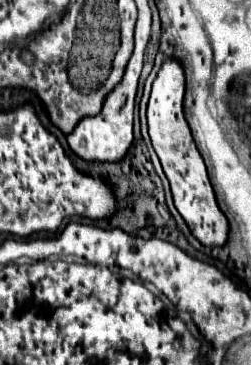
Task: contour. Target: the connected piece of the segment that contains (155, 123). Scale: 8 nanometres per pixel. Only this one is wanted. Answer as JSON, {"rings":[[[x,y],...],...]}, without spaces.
{"rings":[[[167,57],[153,81],[153,91],[147,109],[149,137],[153,149],[163,165],[163,171],[171,183],[171,193],[177,211],[189,225],[193,237],[205,247],[223,247],[229,239],[229,221],[217,205],[215,191],[207,177],[207,169],[201,153],[191,137],[191,129],[183,115],[183,95],[185,95],[185,73],[175,57]]]}

